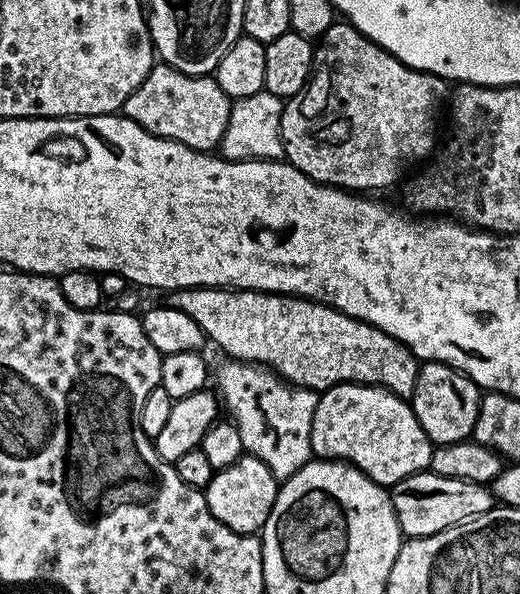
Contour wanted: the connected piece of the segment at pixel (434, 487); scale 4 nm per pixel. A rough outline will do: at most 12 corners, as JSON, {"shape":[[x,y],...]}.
{"shape":[[431,469],[390,494],[400,530],[433,535],[494,506],[485,484]]}

